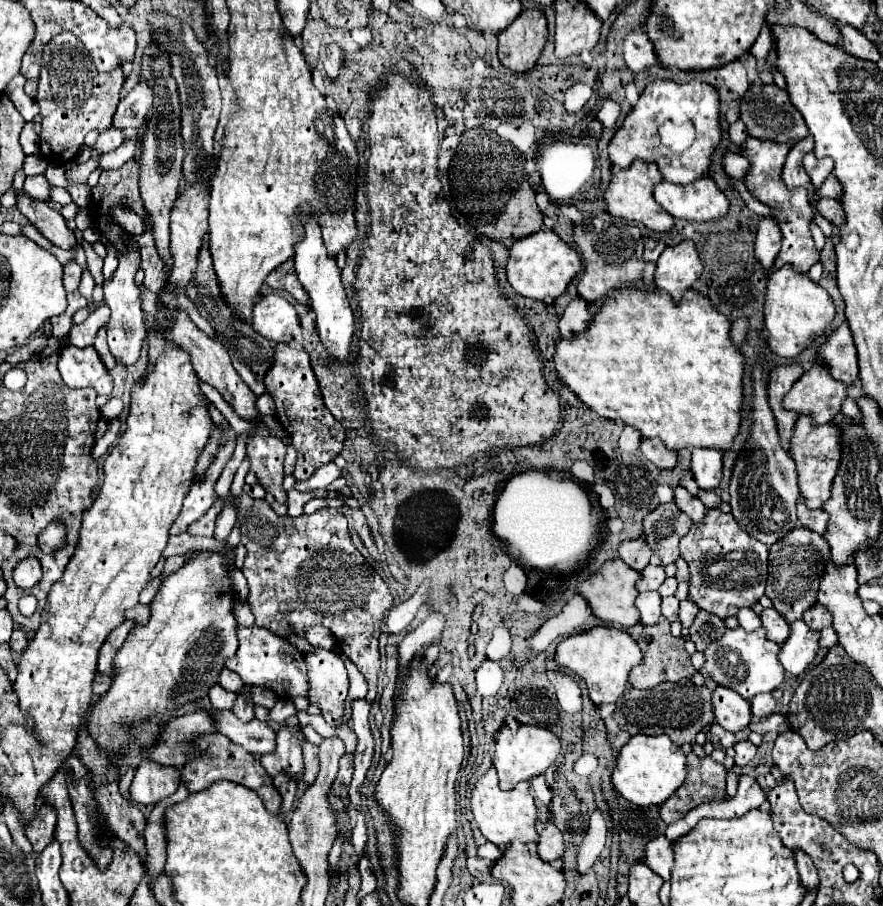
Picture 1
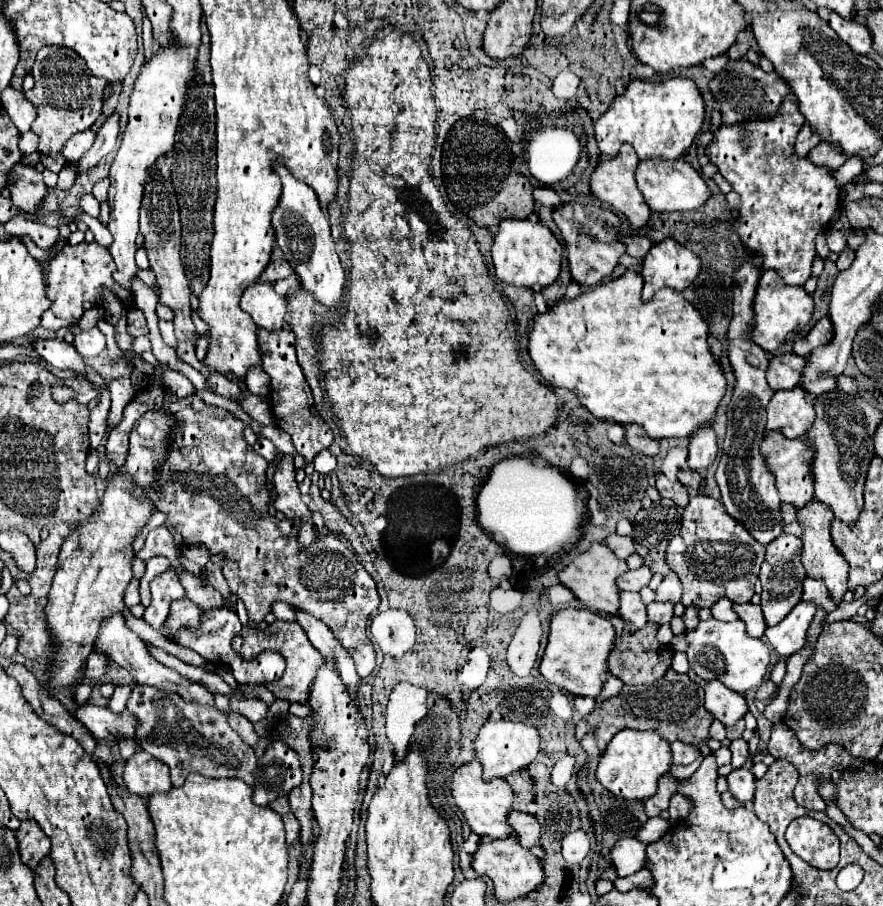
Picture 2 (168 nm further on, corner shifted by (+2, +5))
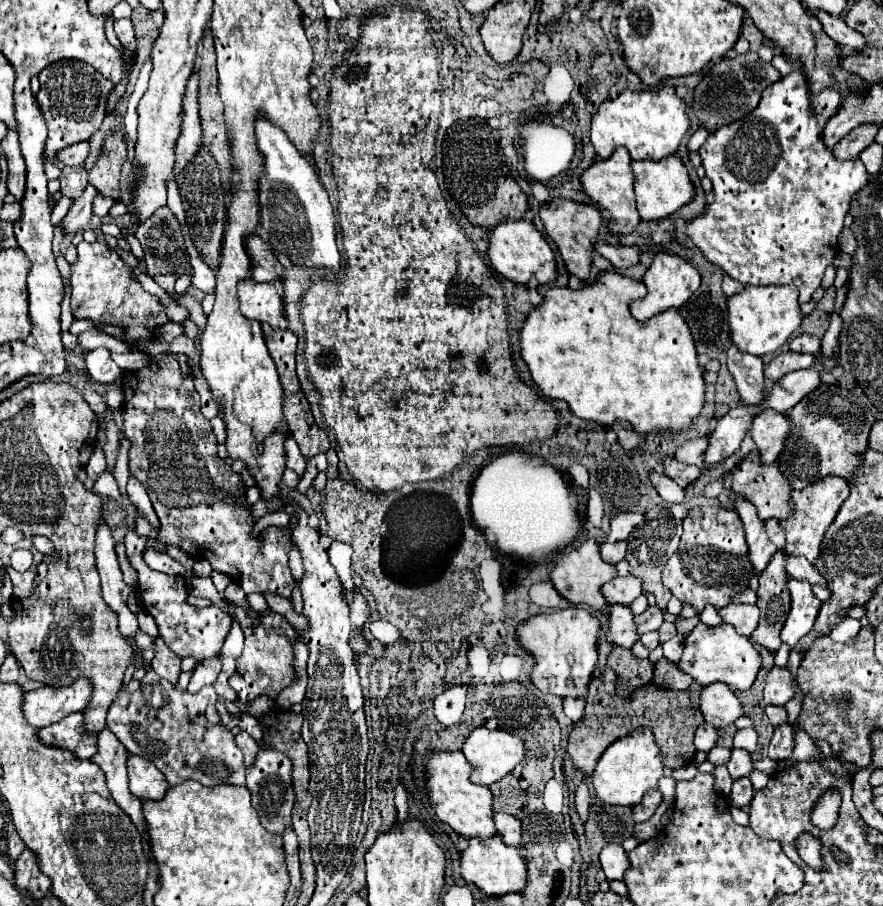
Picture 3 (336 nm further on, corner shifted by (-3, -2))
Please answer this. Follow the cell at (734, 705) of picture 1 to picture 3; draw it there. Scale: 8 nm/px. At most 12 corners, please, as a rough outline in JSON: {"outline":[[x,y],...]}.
{"outline":[[725,683],[701,691],[701,713],[715,729],[733,725],[743,707]]}

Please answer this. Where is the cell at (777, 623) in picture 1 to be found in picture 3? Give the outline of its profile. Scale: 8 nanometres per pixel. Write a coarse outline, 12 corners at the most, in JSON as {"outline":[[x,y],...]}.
{"outline":[[729,605],[719,609],[743,637],[759,625],[757,605]]}

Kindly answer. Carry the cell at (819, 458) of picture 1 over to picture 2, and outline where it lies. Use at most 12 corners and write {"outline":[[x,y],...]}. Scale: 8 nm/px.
{"outline":[[766,432],[762,454],[780,502],[802,508],[814,498],[804,438]]}

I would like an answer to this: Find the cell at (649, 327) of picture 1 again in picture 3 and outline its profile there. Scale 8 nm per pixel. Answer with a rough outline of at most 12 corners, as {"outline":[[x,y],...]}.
{"outline":[[617,273],[549,289],[521,357],[551,399],[647,435],[705,405],[679,309]]}

